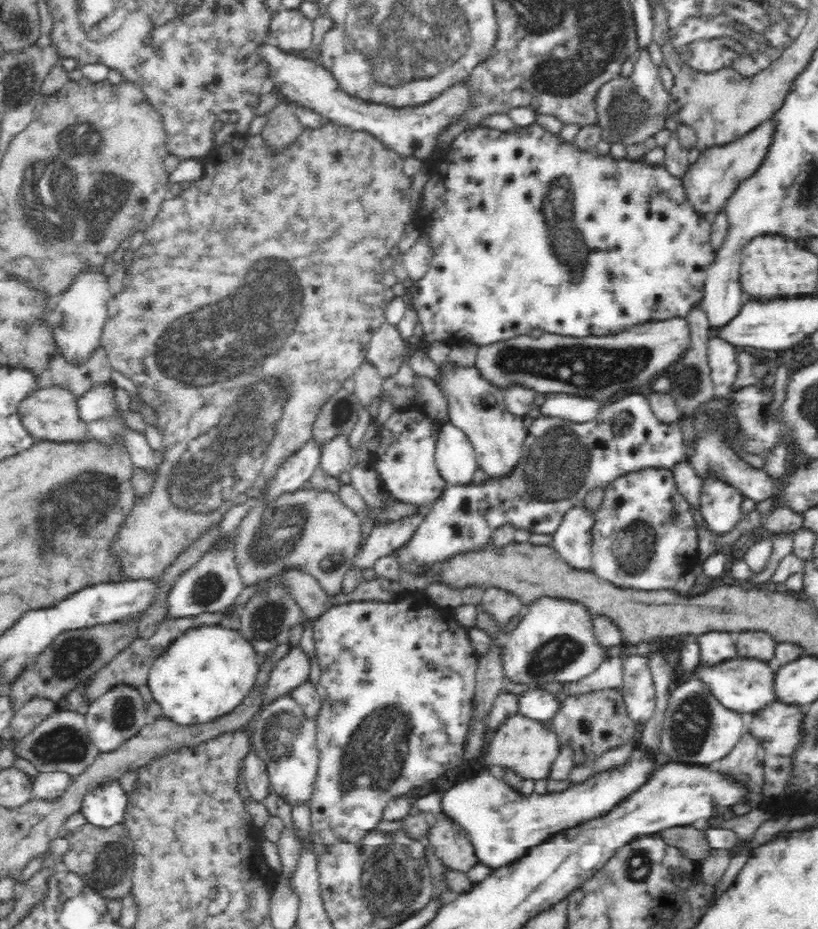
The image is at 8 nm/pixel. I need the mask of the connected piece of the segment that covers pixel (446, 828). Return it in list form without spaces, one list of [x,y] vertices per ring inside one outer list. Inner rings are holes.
[[[445,816],[440,822],[432,824],[428,827],[427,839],[435,850],[436,856],[444,863],[444,866],[449,870],[454,870],[455,872],[464,873],[465,875],[474,868],[476,865],[482,864],[480,859],[476,856],[474,847],[472,843],[468,840],[465,832]]]

